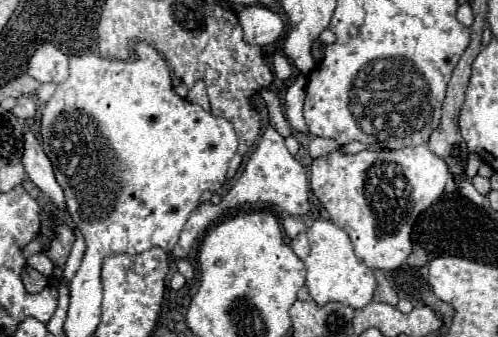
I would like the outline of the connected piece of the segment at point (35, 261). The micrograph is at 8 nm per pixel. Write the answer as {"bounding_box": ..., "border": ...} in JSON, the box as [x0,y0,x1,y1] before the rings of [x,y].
{"bounding_box":[27,254,53,278],"border":[[[35,254],[35,256],[27,258],[27,264],[31,268],[35,268],[39,274],[43,274],[45,278],[49,278],[53,274],[53,262],[45,254]]]}

